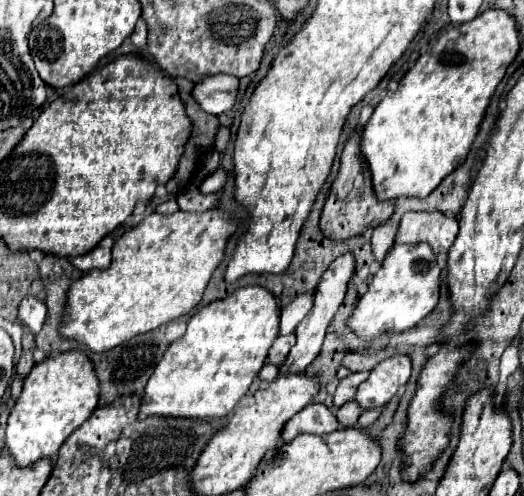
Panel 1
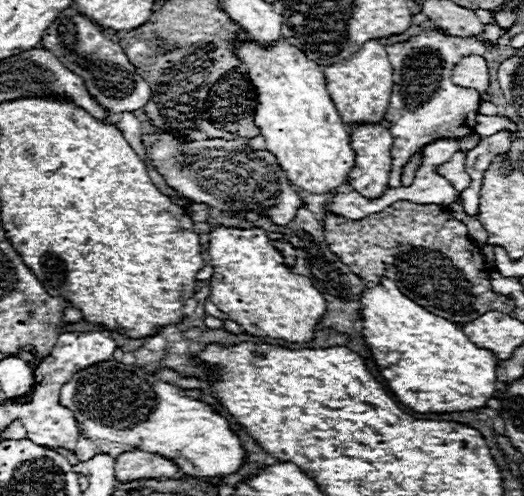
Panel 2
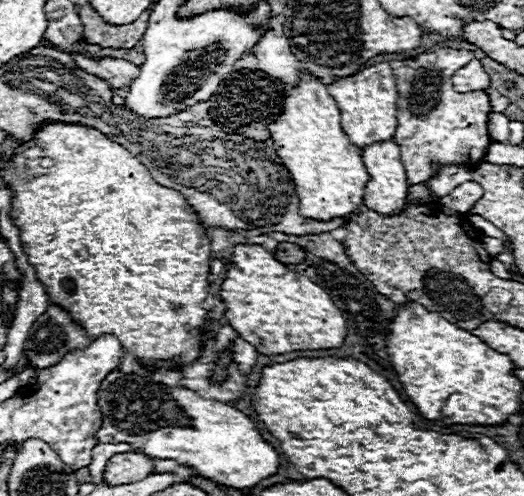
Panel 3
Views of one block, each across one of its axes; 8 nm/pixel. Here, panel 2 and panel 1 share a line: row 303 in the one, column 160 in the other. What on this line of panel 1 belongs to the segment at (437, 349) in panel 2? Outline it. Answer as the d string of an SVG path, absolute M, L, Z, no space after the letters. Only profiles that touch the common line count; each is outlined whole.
M244 286L230 296L214 300L194 312L188 320L188 330L182 338L172 342L156 364L140 406L140 416L192 416L192 418L222 418L232 412L236 402L248 392L252 380L266 364L268 350L278 338L280 306L272 292L262 286Z

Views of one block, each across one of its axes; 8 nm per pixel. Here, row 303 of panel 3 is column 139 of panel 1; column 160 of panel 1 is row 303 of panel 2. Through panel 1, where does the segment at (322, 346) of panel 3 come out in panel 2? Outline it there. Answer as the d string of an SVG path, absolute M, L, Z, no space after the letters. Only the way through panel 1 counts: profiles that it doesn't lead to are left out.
M214 226L208 238L210 264L214 266L210 300L218 310L240 324L248 334L284 338L288 342L310 342L316 324L326 312L326 300L306 276L290 272L266 232L262 228Z

